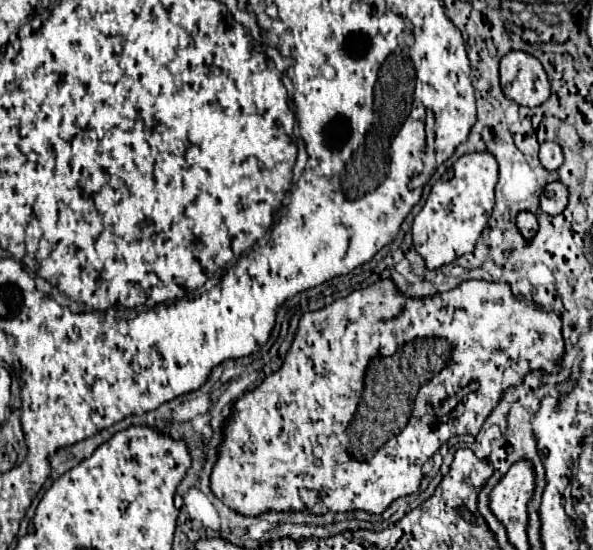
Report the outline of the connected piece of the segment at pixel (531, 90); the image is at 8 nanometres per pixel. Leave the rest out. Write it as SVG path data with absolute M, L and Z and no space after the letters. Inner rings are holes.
M511 51L501 59L503 93L523 107L539 107L551 95L543 65L529 53Z

